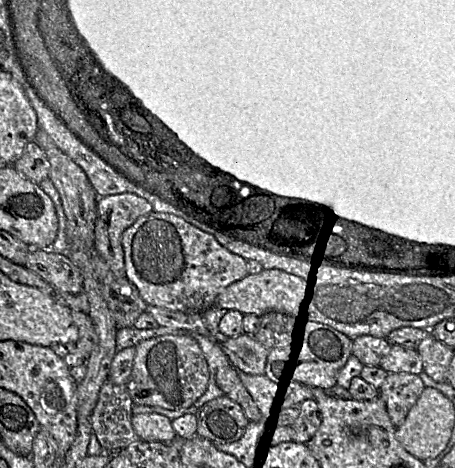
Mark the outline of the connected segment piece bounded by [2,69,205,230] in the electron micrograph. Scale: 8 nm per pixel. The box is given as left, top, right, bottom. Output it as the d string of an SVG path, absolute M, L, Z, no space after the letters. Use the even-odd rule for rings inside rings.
M2 69L2 70L9 73L23 90L24 94L26 95L27 99L29 100L31 106L33 107L36 113L37 122L39 126L38 129L44 130L49 135L49 137L54 142L54 144L84 171L90 183L92 184L94 190L96 191L98 197L104 197L104 196L116 195L116 194L122 194L122 193L132 193L146 199L148 203L150 203L150 205L152 206L154 212L175 215L200 230L205 228L203 224L197 222L196 220L190 218L189 216L176 210L175 208L161 202L156 197L152 196L151 194L147 193L146 191L142 190L141 188L131 183L126 177L124 177L116 169L114 169L112 166L106 163L103 159L101 159L98 155L96 155L92 150L86 147L82 142L80 142L60 122L60 120L44 106L44 104L39 99L34 97L32 90L28 86L26 86L25 84L21 84L19 82L17 76L13 72L9 71L8 69Z

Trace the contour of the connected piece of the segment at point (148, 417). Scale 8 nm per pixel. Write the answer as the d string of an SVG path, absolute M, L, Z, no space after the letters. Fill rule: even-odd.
M157 413L133 415L132 426L139 438L145 441L171 443L177 437L171 420Z

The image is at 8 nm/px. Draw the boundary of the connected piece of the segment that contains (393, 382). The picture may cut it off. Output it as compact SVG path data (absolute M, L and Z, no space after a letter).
M390 372L379 388L392 423L400 426L425 388L419 374Z

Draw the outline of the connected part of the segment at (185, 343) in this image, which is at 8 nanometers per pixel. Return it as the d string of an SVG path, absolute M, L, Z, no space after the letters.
M164 335L145 339L135 346L132 372L125 384L135 404L185 409L205 393L210 368L198 343L188 335Z

